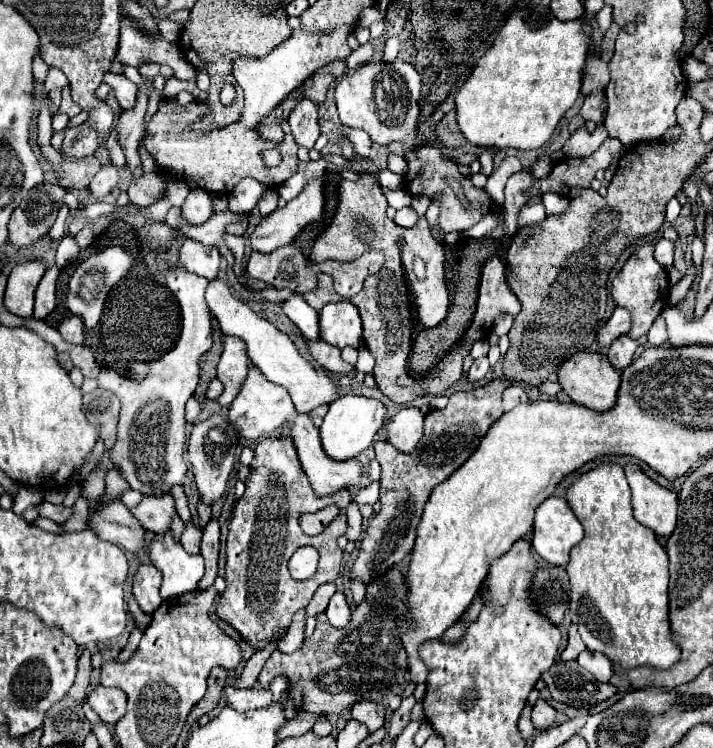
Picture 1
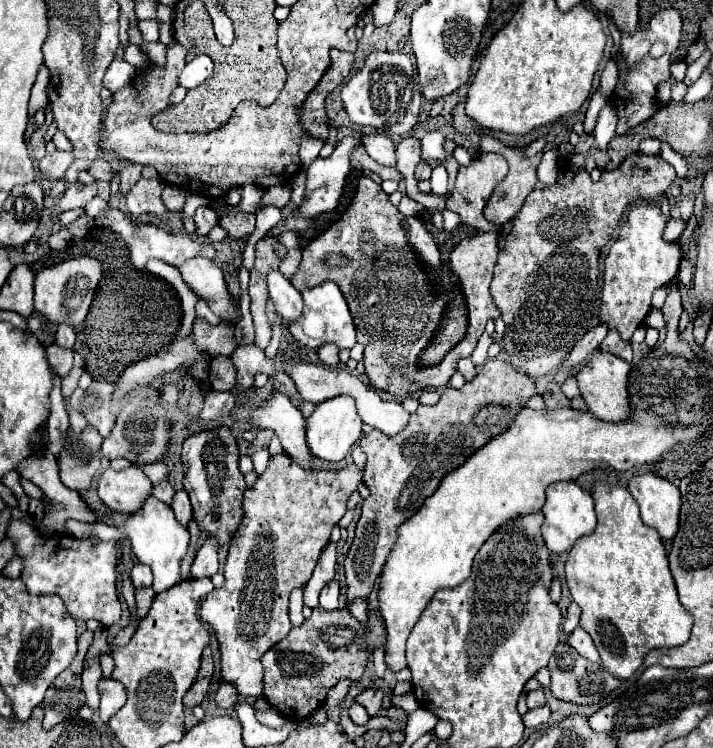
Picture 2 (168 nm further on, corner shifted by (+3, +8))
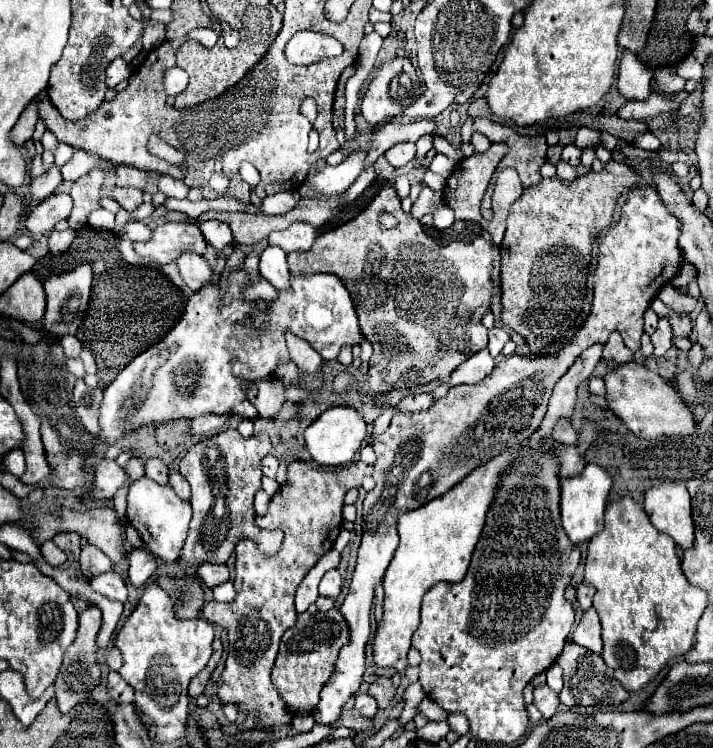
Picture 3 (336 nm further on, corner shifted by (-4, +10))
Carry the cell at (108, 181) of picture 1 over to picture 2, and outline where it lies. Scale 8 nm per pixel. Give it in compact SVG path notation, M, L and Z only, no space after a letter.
M97 181L91 183L91 185L83 185L83 183L75 183L71 185L65 195L61 197L61 201L57 203L55 211L53 213L61 213L61 211L67 211L67 209L73 209L73 207L85 207L85 203L89 199L93 199L97 195Z

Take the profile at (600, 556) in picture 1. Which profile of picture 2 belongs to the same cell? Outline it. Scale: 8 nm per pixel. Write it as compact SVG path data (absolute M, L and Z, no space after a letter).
M595 483L591 495L595 499L597 527L591 535L577 539L577 543L571 547L565 563L565 577L573 601L581 607L579 625L591 635L597 647L611 647L611 653L599 653L603 667L617 679L627 679L641 667L643 657L651 649L683 645L689 639L693 619L687 611L683 611L677 599L663 541L655 529L641 521L639 507L629 489Z

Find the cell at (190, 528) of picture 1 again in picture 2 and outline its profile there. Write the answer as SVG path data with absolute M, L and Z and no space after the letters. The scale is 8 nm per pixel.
M177 491L175 497L173 497L173 503L171 503L171 509L175 511L175 519L187 527L189 521L193 519L193 509L191 509L191 503L189 503L189 497L185 491Z

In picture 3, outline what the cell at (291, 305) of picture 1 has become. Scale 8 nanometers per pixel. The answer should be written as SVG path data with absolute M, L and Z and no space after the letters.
M266 245L260 255L260 275L276 289L288 289L290 271L286 265L286 253L276 245Z

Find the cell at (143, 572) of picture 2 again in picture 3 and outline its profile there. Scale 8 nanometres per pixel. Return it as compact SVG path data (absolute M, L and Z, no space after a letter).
M130 549L128 563L130 563L128 575L130 575L130 583L134 587L146 585L146 581L154 575L154 571L158 567L156 557L146 549Z

